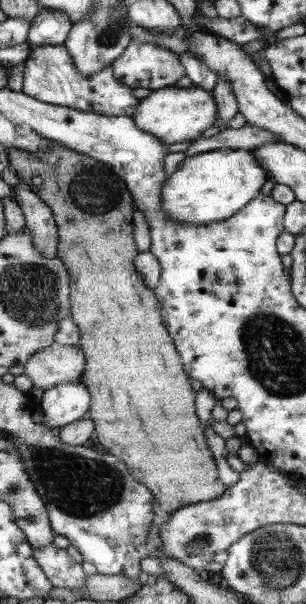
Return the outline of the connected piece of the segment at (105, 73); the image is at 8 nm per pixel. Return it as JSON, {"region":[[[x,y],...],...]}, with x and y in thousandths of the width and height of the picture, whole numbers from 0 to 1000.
{"region":[[[206,73],[105,76],[65,114],[75,119],[69,151],[131,169],[314,189],[431,194],[461,167],[438,159],[438,146],[382,129],[366,109],[340,111],[320,121],[271,124]]]}

